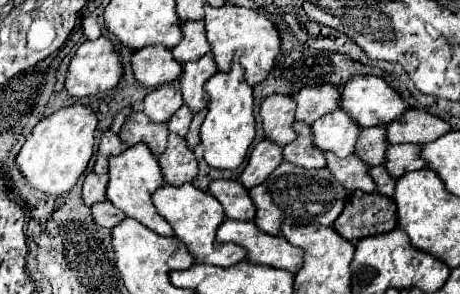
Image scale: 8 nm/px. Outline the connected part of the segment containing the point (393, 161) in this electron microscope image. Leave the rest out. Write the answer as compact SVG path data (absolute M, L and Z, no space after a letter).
M389 145L385 157L385 169L393 177L401 177L407 171L423 169L425 161L419 157L421 145Z

